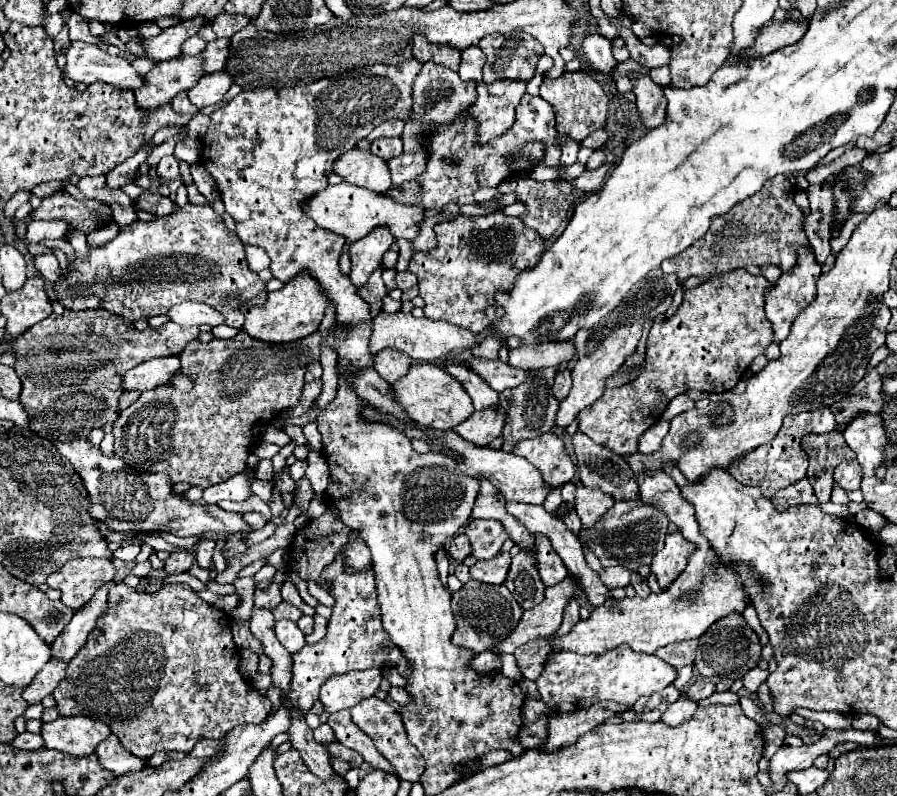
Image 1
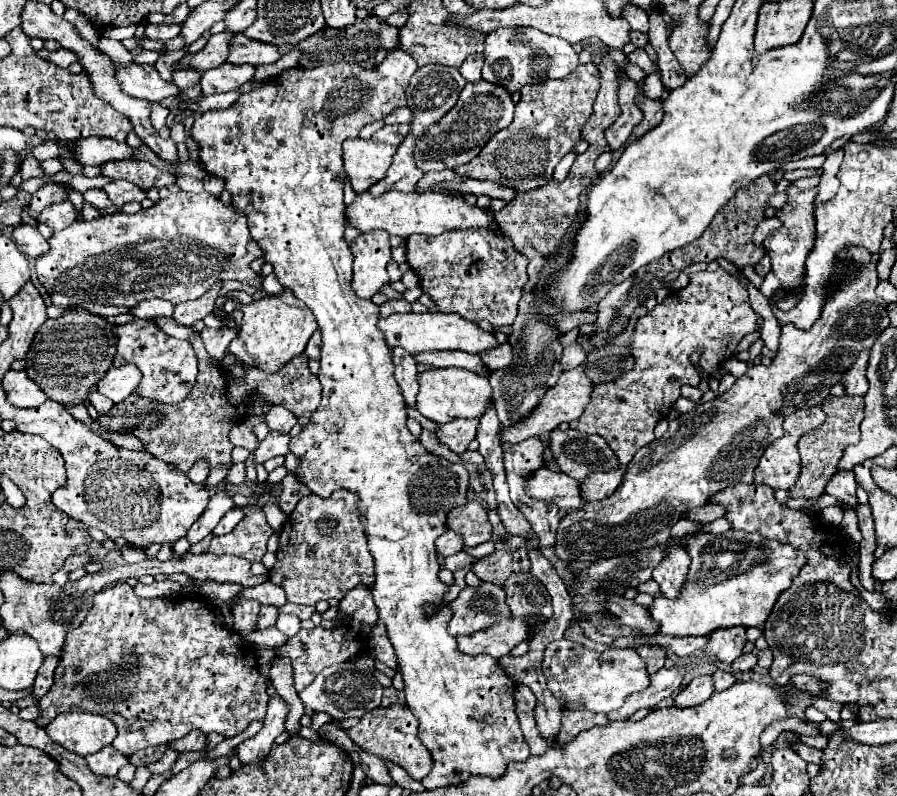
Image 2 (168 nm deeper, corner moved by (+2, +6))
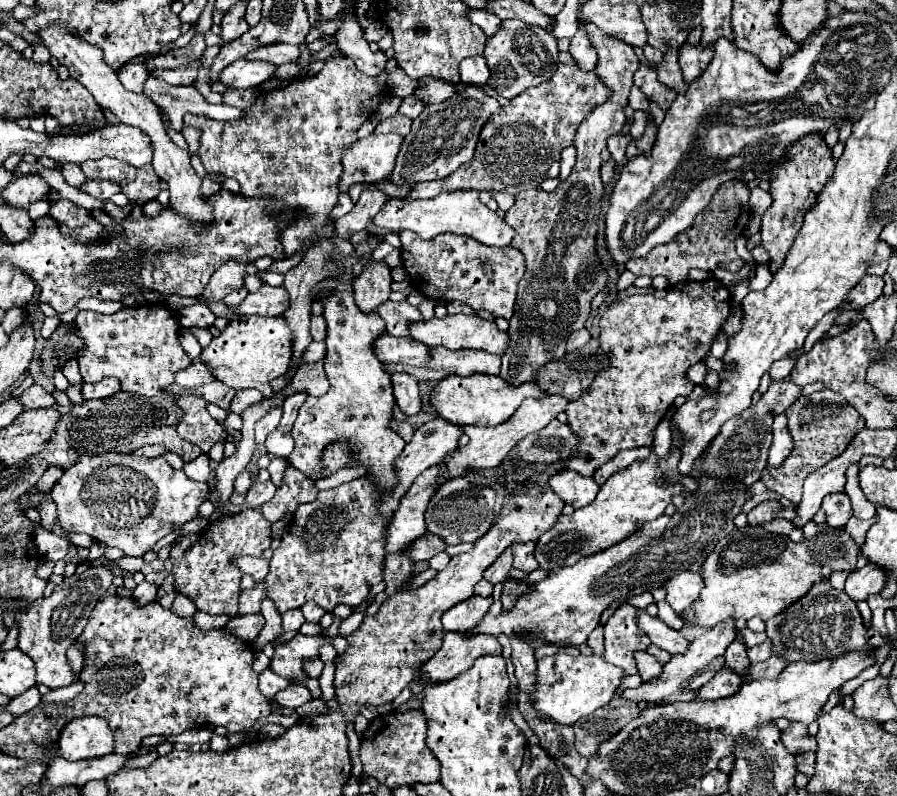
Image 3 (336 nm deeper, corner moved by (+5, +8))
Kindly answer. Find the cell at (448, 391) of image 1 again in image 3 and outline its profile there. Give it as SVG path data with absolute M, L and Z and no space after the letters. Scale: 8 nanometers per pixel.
M471 374L471 376L449 376L441 380L431 394L431 406L437 414L451 424L473 424L473 426L497 426L503 424L507 418L515 414L525 398L543 398L545 392L533 384L523 382L519 386L511 386L501 376L487 376L487 374Z

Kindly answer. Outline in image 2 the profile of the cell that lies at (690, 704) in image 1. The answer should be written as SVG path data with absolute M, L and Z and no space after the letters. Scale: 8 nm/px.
M698 676L694 678L684 690L680 690L674 696L674 706L676 708L690 708L690 706L698 706L704 700L708 700L712 696L714 688L712 688L712 680L710 676Z

